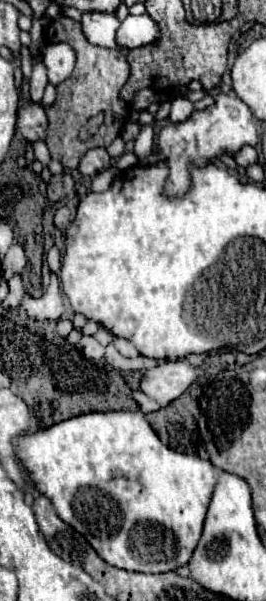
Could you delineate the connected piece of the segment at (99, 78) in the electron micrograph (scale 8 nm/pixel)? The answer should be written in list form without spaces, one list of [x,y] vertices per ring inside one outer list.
[[[63,16],[61,20],[51,24],[55,28],[55,40],[63,40],[63,42],[71,42],[75,52],[77,52],[77,66],[75,66],[75,74],[67,78],[65,82],[61,82],[57,86],[57,98],[55,104],[45,108],[47,118],[49,118],[49,152],[53,158],[61,160],[61,164],[65,168],[75,170],[79,166],[81,156],[85,154],[87,146],[85,142],[79,142],[77,134],[79,128],[95,114],[99,112],[123,112],[127,110],[127,104],[119,98],[119,90],[123,88],[123,84],[129,78],[129,62],[125,58],[125,54],[121,50],[111,50],[111,48],[101,48],[101,46],[93,46],[87,42],[87,38],[81,32],[81,24]]]

